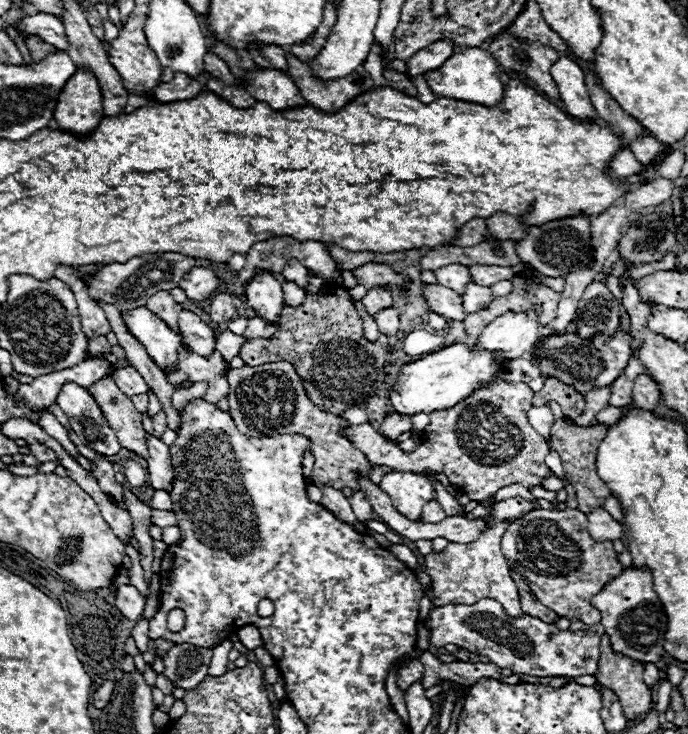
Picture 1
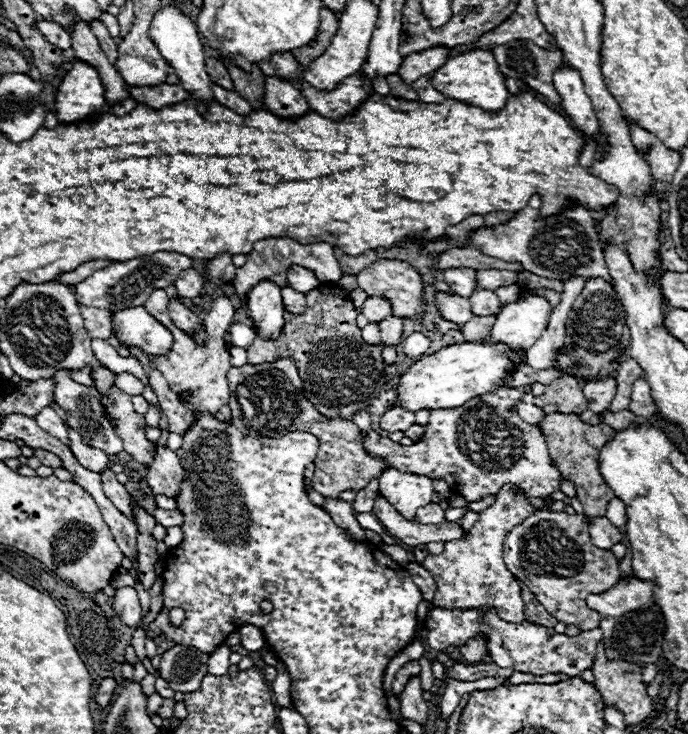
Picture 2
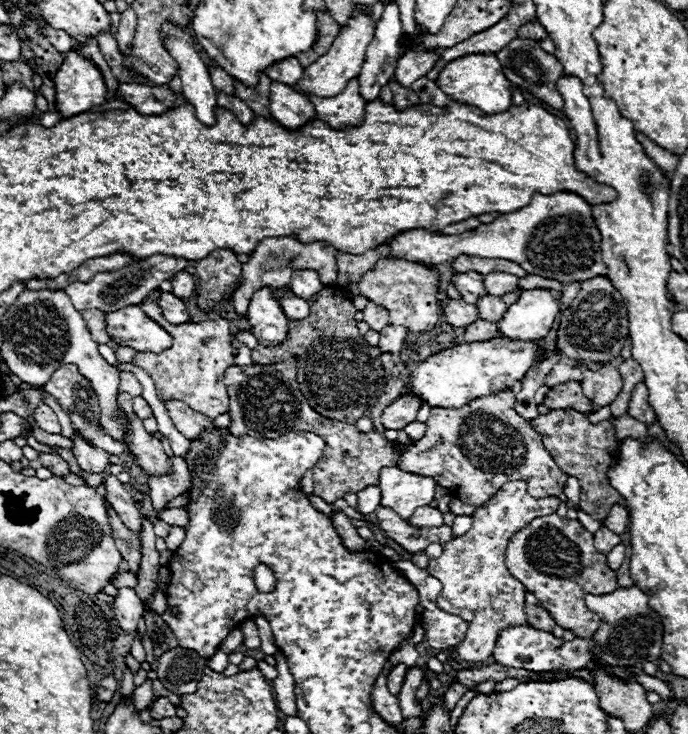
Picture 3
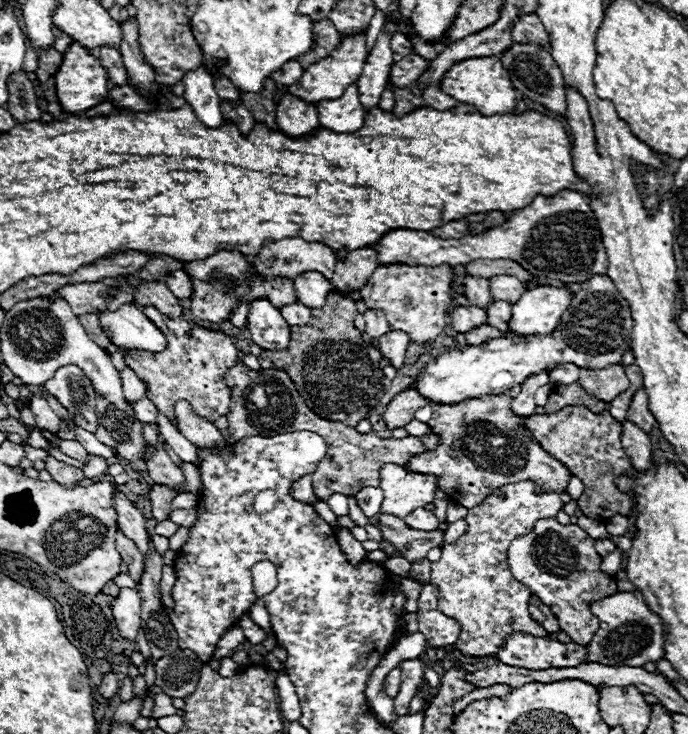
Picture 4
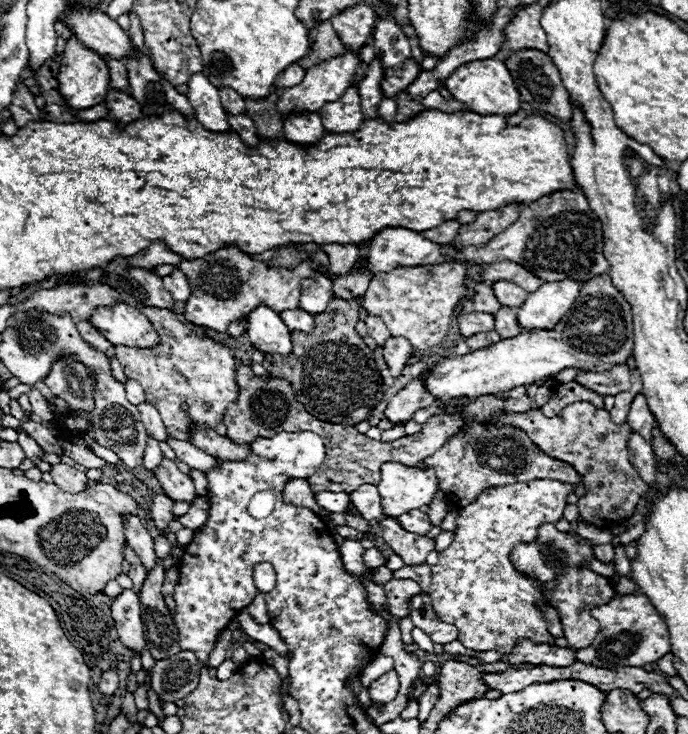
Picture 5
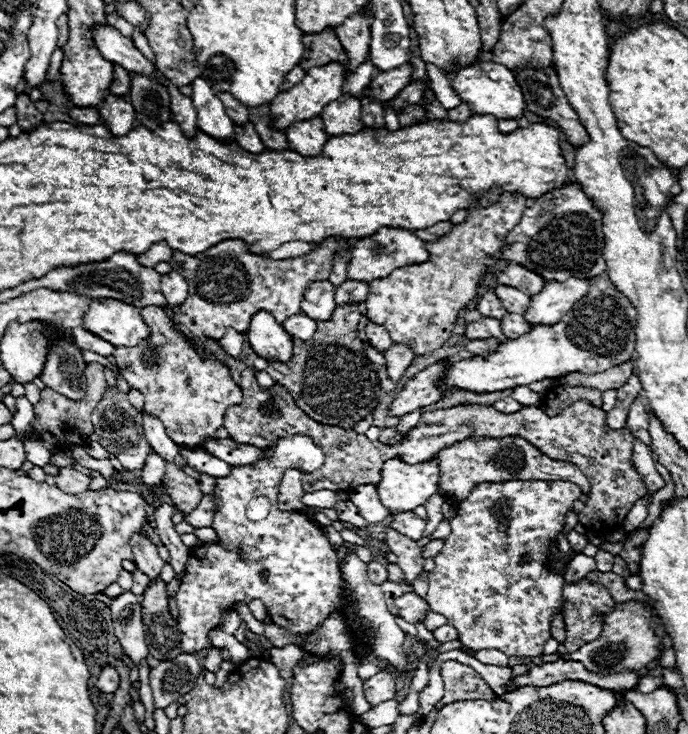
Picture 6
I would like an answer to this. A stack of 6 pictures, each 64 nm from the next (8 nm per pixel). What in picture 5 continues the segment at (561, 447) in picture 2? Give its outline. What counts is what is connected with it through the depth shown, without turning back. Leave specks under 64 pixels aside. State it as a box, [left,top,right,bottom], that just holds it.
[500,402,648,526]

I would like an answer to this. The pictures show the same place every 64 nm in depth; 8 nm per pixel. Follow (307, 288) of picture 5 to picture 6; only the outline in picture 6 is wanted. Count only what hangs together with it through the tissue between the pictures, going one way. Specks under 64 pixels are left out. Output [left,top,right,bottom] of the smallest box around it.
[302,280,334,320]

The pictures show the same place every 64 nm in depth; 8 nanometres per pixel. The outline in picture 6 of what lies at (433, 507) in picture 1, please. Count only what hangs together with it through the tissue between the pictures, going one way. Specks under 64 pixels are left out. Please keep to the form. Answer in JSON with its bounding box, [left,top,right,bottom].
[392,512,426,540]

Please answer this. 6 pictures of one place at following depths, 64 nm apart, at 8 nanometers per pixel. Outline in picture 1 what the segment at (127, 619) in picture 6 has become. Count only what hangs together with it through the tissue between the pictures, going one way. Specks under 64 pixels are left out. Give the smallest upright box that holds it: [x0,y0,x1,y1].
[116,584,146,620]

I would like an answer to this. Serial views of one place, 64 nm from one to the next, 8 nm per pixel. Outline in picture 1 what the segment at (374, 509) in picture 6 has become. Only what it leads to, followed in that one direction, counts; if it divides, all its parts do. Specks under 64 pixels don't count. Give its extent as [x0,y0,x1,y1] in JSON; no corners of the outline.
[348,490,374,522]

